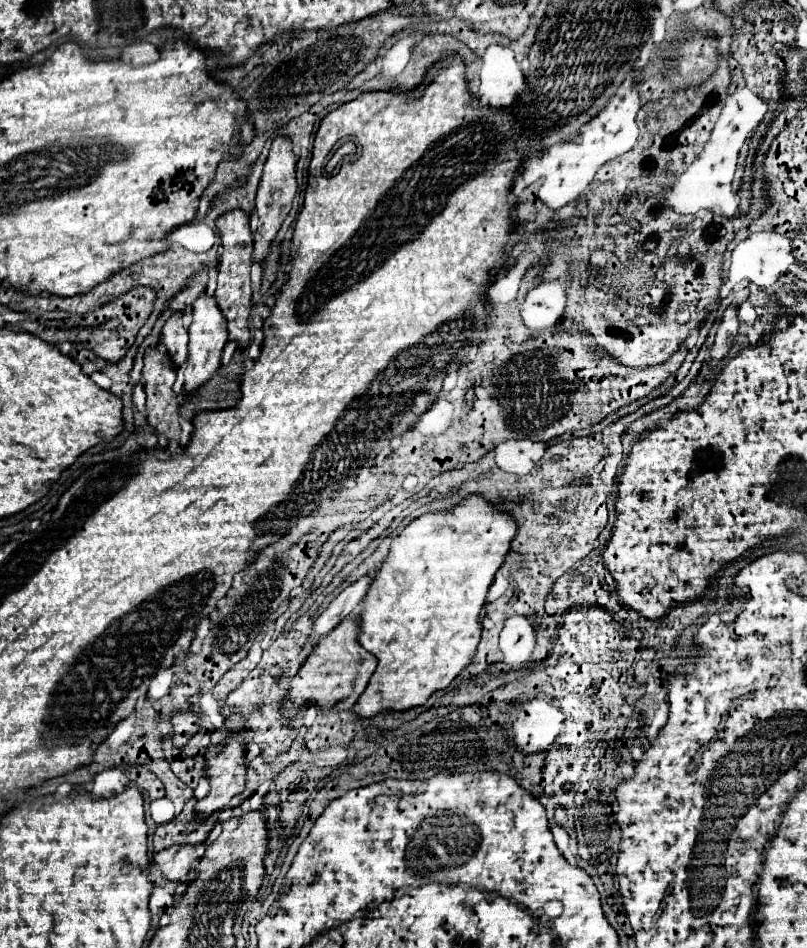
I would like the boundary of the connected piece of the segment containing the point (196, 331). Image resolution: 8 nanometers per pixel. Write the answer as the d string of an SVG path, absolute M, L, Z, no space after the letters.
M206 293L200 295L196 299L196 303L194 303L192 315L194 315L192 325L188 327L188 335L190 335L190 341L188 341L188 365L184 369L184 375L186 375L184 391L186 391L186 395L196 393L218 371L220 355L222 355L222 349L224 349L224 345L228 341L226 319L224 319L222 311L218 311L218 305L214 303L214 297L208 297Z

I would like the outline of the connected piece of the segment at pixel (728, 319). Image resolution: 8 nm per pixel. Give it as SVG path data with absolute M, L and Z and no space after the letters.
M732 305L732 307L728 307L724 311L720 327L718 327L718 333L716 333L716 341L714 341L712 349L710 349L710 361L708 361L710 371L714 371L720 365L720 361L728 355L736 333L738 333L738 311Z

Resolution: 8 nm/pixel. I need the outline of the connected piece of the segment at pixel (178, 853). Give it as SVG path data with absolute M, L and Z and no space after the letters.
M172 845L154 855L154 865L168 881L184 881L194 859L194 845Z

